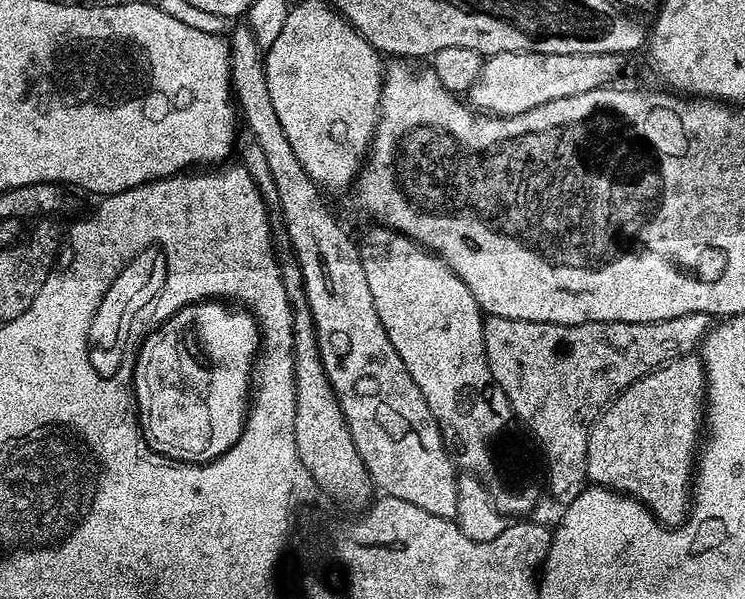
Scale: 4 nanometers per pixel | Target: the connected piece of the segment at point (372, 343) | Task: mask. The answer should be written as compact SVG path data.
M235 28L231 29L227 41L238 116L246 131L254 134L254 142L262 146L262 154L266 154L266 163L270 165L270 174L274 174L274 186L278 186L280 199L279 215L284 216L282 228L292 244L296 265L302 270L306 298L315 324L319 358L326 370L328 384L334 390L335 398L346 418L355 448L367 468L371 483L375 487L377 485L383 495L401 498L436 517L451 519L456 515L459 484L458 468L451 451L444 443L440 427L430 414L421 391L410 378L405 363L398 357L398 352L386 336L385 327L378 318L378 310L374 310L374 297L370 294L370 285L366 283L366 270L362 270L357 241L352 241L347 230L323 208L324 204L320 201L321 189L312 181L310 174L302 170L302 162L298 162L294 155L294 149L286 138L286 130L282 130L282 122L278 122L278 113L270 98L270 86L266 82L265 49L258 46L251 28Z

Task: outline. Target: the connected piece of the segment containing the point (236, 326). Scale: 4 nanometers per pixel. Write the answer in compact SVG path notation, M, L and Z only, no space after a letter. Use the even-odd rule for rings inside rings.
M200 301L197 304L188 304L180 308L169 320L156 327L152 333L140 344L136 355L136 365L132 371L131 391L134 393L136 411L140 418L140 431L144 433L144 441L150 445L153 452L159 456L165 456L168 460L174 460L181 464L210 464L223 454L229 452L234 442L242 434L244 422L248 419L250 411L250 392L248 396L248 383L254 380L254 357L259 353L260 325L252 317L247 309L231 306L228 308L221 301Z

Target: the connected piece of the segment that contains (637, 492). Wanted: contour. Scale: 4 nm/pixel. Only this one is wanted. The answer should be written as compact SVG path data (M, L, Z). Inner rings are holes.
M694 354L672 359L626 387L597 416L587 438L587 481L639 501L665 527L683 523L704 428L704 366Z

